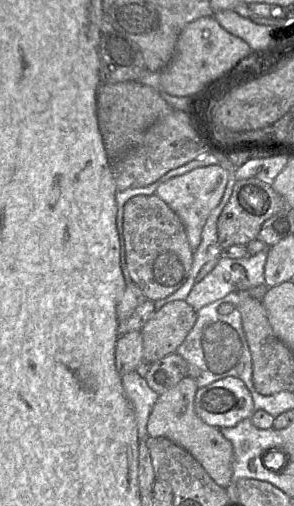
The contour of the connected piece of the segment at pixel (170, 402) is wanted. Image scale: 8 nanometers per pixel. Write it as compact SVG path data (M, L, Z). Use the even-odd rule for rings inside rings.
M186 376L172 389L159 395L147 422L149 437L167 438L188 451L221 487L226 488L233 473L233 446L220 429L206 424L196 413L194 399L199 389L196 381Z

